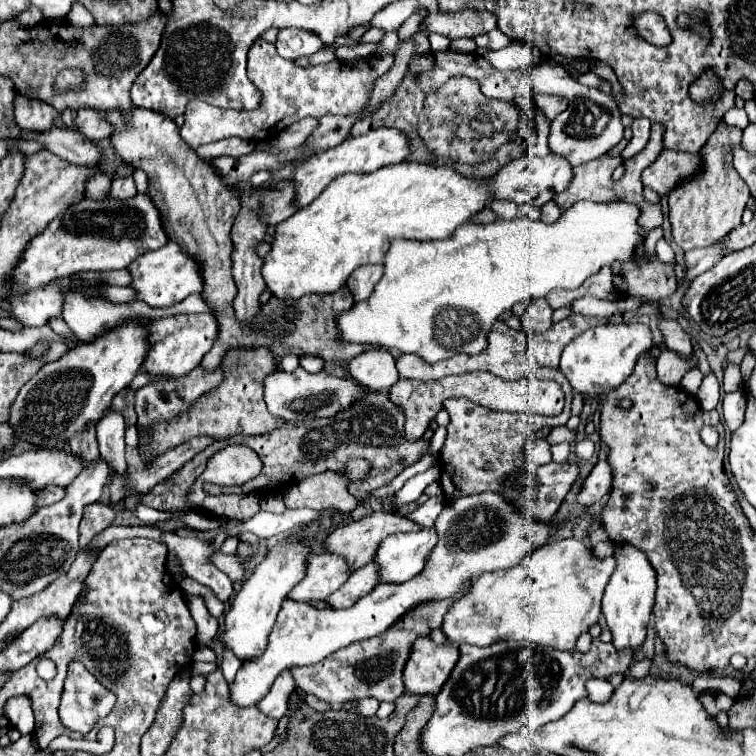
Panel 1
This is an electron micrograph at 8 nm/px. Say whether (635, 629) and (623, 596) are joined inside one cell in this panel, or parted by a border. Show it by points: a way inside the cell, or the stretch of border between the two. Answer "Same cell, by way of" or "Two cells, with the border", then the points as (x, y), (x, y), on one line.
Same cell, by way of (628, 613)

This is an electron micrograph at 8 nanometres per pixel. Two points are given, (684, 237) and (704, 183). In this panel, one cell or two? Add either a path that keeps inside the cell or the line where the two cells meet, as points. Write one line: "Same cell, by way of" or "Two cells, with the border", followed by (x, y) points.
Same cell, by way of (694, 231)

